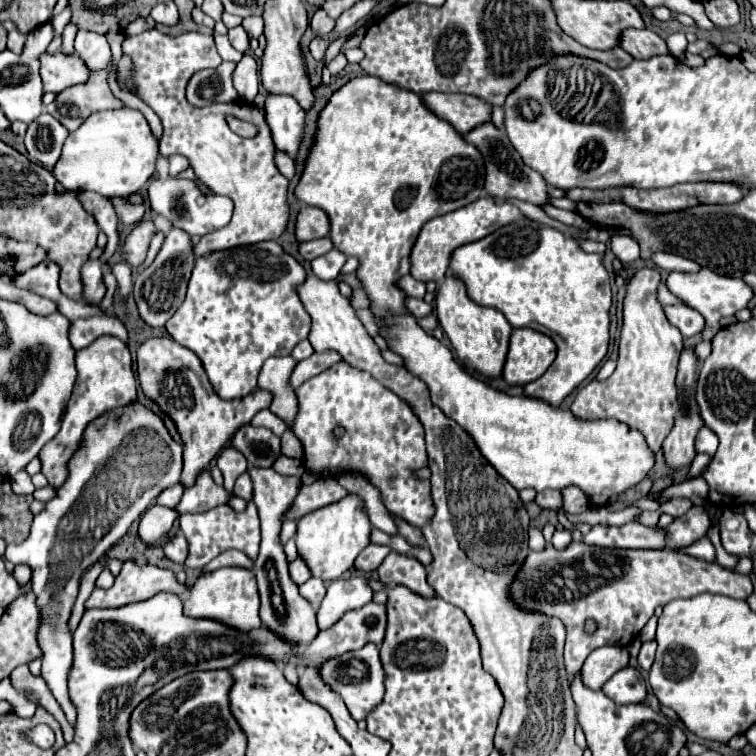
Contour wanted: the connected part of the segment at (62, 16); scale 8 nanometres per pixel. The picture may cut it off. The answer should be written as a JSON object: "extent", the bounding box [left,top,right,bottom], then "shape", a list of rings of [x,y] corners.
{"extent":[52,5,70,35],"shape":[[[66,5],[66,7],[64,7],[64,11],[60,11],[60,13],[58,13],[58,15],[52,19],[54,33],[56,33],[56,35],[60,35],[66,23],[70,23],[70,5]]]}

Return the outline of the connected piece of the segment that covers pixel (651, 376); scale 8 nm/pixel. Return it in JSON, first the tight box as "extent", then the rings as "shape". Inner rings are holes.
{"extent":[570,267,684,451],"shape":[[[644,267],[634,273],[634,277],[628,283],[626,297],[624,297],[624,325],[622,325],[622,333],[620,333],[620,345],[618,345],[618,367],[612,373],[612,377],[608,377],[606,381],[590,381],[584,389],[580,389],[570,407],[572,413],[580,419],[592,421],[592,419],[612,417],[612,419],[624,421],[626,425],[634,425],[636,429],[640,429],[644,433],[648,447],[652,451],[660,451],[662,441],[670,433],[674,415],[678,411],[678,405],[676,405],[678,393],[676,393],[674,381],[676,381],[676,367],[678,367],[680,353],[684,348],[682,334],[674,325],[668,323],[666,313],[656,299],[660,281],[662,281],[660,271],[652,269],[652,267]]]}

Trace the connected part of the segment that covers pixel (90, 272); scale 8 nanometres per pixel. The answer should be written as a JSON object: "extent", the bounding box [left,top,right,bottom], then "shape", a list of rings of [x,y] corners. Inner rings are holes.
{"extent":[82,259,106,303],"shape":[[[94,259],[94,261],[86,261],[82,267],[82,283],[84,283],[84,299],[86,303],[100,303],[100,299],[106,293],[104,281],[102,281],[102,265],[106,263],[106,259]]]}

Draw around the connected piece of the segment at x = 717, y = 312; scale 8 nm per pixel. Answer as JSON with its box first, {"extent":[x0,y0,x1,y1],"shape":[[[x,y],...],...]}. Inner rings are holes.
{"extent":[666,267,754,341],"shape":[[[704,267],[698,273],[670,273],[666,285],[676,297],[684,299],[686,305],[690,305],[692,309],[702,313],[702,317],[706,319],[706,322],[701,334],[704,340],[709,341],[714,337],[714,333],[718,331],[718,327],[720,327],[718,321],[722,317],[732,317],[736,311],[746,309],[750,299],[754,297],[752,287],[748,287],[742,279],[724,277],[724,275],[718,275],[718,273],[714,273],[710,269],[704,269]]]}

